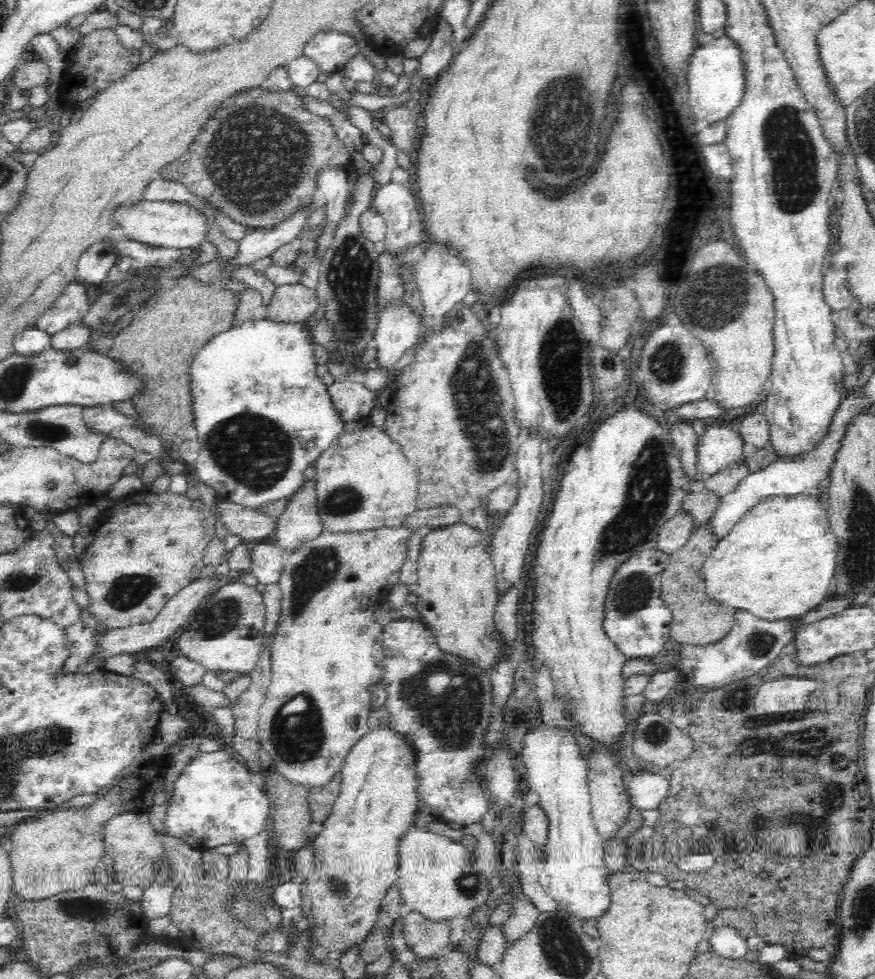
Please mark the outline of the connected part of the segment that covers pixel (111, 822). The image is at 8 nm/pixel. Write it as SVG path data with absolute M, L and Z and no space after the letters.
M147 809L124 810L110 816L103 824L105 854L114 860L112 873L120 871L120 877L129 877L129 882L140 887L146 882L152 882L152 862L160 852L163 853L160 840L148 818L150 815Z

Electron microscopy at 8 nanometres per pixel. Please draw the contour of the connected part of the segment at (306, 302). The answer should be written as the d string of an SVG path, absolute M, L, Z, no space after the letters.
M300 282L278 284L265 318L279 323L301 323L314 318L318 307L317 290L306 288Z

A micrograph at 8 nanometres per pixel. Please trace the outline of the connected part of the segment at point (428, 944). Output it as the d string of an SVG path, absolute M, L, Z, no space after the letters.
M408 909L400 920L407 946L420 958L430 958L451 946L452 924L449 920L434 922L418 911Z

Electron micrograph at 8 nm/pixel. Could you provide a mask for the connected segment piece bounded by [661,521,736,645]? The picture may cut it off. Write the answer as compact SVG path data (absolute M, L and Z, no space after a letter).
M711 521L696 525L690 538L669 554L670 562L661 574L661 599L672 611L671 636L680 644L706 645L726 636L734 624L734 608L714 602L707 595L703 562L720 540Z

